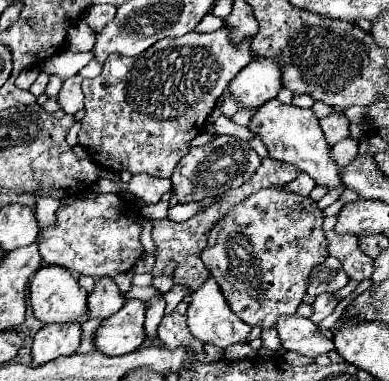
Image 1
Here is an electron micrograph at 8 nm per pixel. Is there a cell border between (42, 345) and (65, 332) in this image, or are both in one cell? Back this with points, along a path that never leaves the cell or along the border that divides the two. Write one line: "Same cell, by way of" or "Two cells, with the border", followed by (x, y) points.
Same cell, by way of (53, 340)

